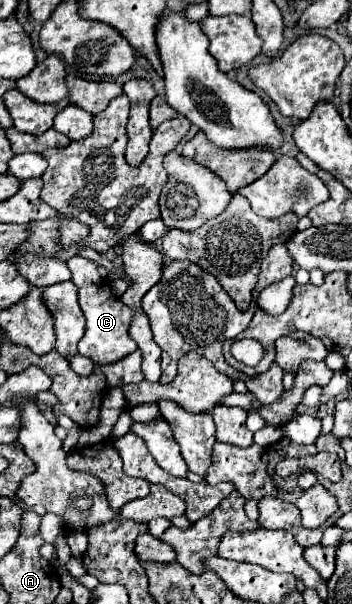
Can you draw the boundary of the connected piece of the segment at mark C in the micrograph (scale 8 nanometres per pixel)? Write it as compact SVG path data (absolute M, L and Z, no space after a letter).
M74 256L68 260L68 266L72 270L72 282L78 286L80 308L86 316L86 332L84 332L82 340L78 342L78 352L100 366L118 362L120 358L126 358L128 354L132 354L136 350L136 342L128 334L128 328L130 328L132 316L134 316L132 310L118 296L112 294L110 280L100 276L98 264L94 264L82 256Z

